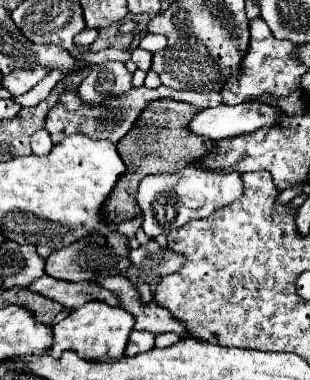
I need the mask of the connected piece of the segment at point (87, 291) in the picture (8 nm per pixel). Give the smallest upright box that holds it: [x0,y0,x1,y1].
[29,275,119,309]

